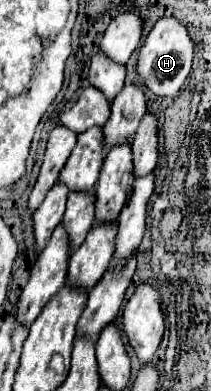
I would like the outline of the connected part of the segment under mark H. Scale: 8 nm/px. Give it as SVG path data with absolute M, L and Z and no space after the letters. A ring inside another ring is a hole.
M160 18L154 28L150 30L148 38L144 40L140 48L140 58L138 58L138 78L142 84L152 90L156 96L166 96L174 98L180 88L184 86L190 68L192 68L192 58L194 58L194 42L188 36L188 30L184 24L178 22L178 18Z

